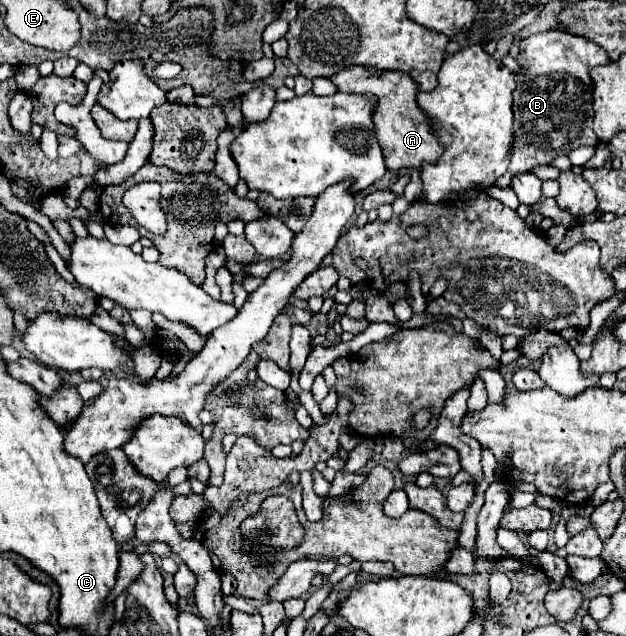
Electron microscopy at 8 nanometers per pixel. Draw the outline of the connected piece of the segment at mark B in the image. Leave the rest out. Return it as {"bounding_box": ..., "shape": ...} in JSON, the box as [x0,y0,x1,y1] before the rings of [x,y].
{"bounding_box":[497,30,609,188],"shape":[[[549,30],[549,32],[541,32],[541,34],[533,34],[533,36],[529,36],[529,38],[523,38],[523,40],[519,42],[519,48],[521,48],[521,52],[519,52],[519,56],[517,56],[517,62],[519,62],[521,70],[515,74],[515,78],[517,78],[517,88],[515,88],[515,92],[513,92],[515,142],[513,142],[513,150],[511,150],[511,164],[509,164],[509,168],[507,168],[507,172],[505,172],[501,178],[497,178],[497,186],[501,186],[501,188],[507,188],[507,186],[511,184],[511,178],[513,178],[515,174],[519,174],[519,172],[529,172],[533,166],[537,166],[537,164],[549,164],[549,162],[555,160],[557,156],[569,154],[571,150],[575,150],[575,148],[579,148],[579,146],[597,146],[597,142],[599,142],[597,136],[595,136],[595,132],[593,132],[593,82],[589,80],[589,68],[591,68],[591,66],[601,66],[601,64],[607,64],[607,62],[609,62],[609,56],[605,54],[605,50],[601,50],[601,46],[597,46],[597,44],[591,42],[591,40],[585,40],[585,38],[581,38],[581,36],[571,36],[571,34],[561,32],[561,30]]]}

